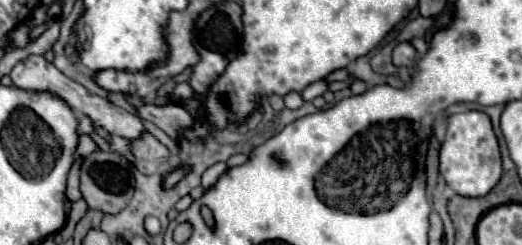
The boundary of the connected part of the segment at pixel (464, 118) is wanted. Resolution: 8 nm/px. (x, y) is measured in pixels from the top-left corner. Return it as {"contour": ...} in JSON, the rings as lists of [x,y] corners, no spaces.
{"contour":[[[465,111],[451,115],[447,121],[445,143],[439,153],[439,173],[445,177],[447,185],[465,197],[487,195],[501,179],[501,153],[499,141],[495,137],[491,119],[483,111]]]}

